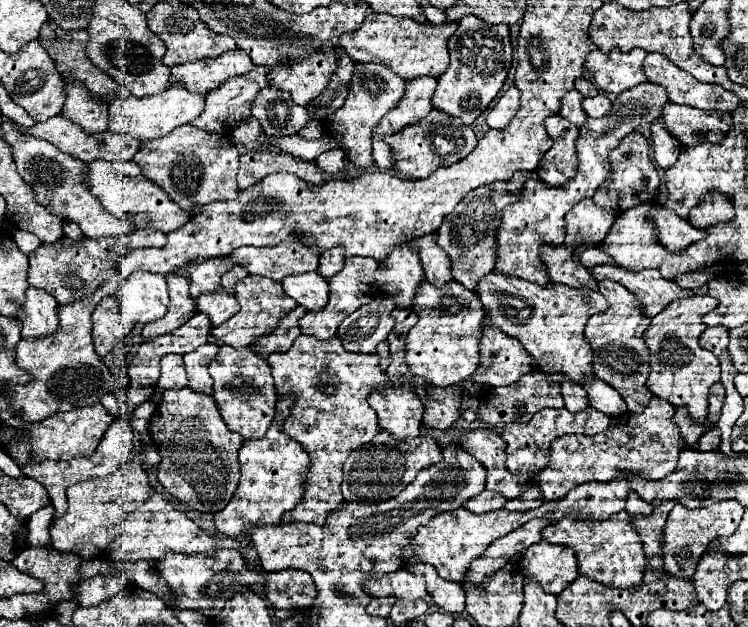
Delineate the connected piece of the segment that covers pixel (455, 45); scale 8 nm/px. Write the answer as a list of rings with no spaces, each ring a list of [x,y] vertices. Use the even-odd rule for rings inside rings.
[[[466,15],[458,21],[458,29],[448,39],[450,65],[440,75],[434,93],[434,109],[442,109],[452,117],[460,117],[470,125],[498,95],[512,63],[512,43],[508,25],[490,25],[474,15]]]

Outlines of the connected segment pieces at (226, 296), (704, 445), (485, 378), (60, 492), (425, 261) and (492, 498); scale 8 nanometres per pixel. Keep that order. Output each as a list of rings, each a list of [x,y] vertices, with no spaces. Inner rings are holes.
[[[218,289],[214,293],[202,293],[202,297],[196,299],[196,307],[200,313],[206,313],[210,317],[212,325],[220,325],[232,315],[236,315],[240,305],[234,293],[226,293],[224,289]]]
[[[714,427],[710,433],[704,433],[692,449],[698,449],[698,451],[710,451],[710,449],[716,449],[718,443],[720,443],[720,429]]]
[[[482,319],[482,341],[478,345],[478,353],[480,363],[472,377],[480,385],[510,385],[530,371],[540,371],[520,341],[494,329],[490,319]]]
[[[122,415],[120,419],[116,419],[110,429],[106,431],[102,443],[98,445],[96,453],[90,455],[90,457],[78,457],[78,459],[70,459],[70,461],[42,461],[42,463],[28,463],[28,465],[22,465],[22,471],[36,479],[40,485],[44,485],[44,489],[48,491],[48,497],[50,497],[50,503],[54,505],[56,513],[54,513],[54,519],[50,525],[54,525],[56,517],[60,517],[62,513],[66,513],[68,509],[68,501],[66,501],[66,489],[74,483],[80,483],[80,481],[86,481],[86,479],[92,479],[92,477],[104,477],[104,475],[110,475],[114,473],[120,465],[124,465],[126,461],[130,461],[132,457],[132,451],[134,451],[134,433],[132,433],[132,427],[130,427],[130,419],[126,415]]]
[[[414,237],[410,241],[410,247],[418,251],[420,265],[424,271],[424,277],[432,285],[446,285],[452,279],[450,273],[450,259],[446,253],[436,245],[436,237]]]
[[[482,491],[478,493],[476,497],[468,499],[464,503],[464,509],[472,511],[472,513],[488,513],[488,511],[496,511],[496,509],[502,509],[506,503],[506,497],[502,497],[500,493],[494,493],[494,491]]]

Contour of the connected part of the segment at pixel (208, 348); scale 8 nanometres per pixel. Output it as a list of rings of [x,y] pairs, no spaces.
[[[204,343],[202,347],[184,355],[188,387],[192,391],[202,391],[202,395],[212,395],[212,377],[208,373],[208,365],[216,353],[218,353],[216,343]]]

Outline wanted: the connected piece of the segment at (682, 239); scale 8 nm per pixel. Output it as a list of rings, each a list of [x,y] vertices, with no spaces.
[[[652,209],[648,219],[656,225],[656,241],[666,245],[670,253],[680,253],[706,237],[706,231],[692,227],[686,219],[678,217],[670,209]]]

